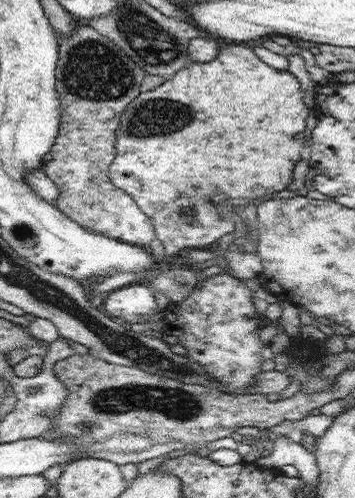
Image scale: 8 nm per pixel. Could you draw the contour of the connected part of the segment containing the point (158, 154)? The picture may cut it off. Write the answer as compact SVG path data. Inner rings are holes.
M237 42L229 43L221 49L221 58L217 56L211 62L193 62L187 68L179 70L175 76L164 81L157 88L149 92L140 92L139 96L133 98L129 106L123 111L121 121L116 133L115 159L109 168L109 179L115 188L129 194L139 209L150 218L154 224L156 238L159 239L164 248L168 261L176 260L179 251L186 247L203 248L209 247L213 242L221 241L225 234L233 232L237 214L233 212L235 206L247 206L251 200L257 200L265 194L275 194L289 187L293 182L295 166L302 160L303 154L307 152L305 144L305 122L312 110L307 110L305 104L305 92L301 88L301 82L287 70L275 70L261 62L253 50L247 44Z

